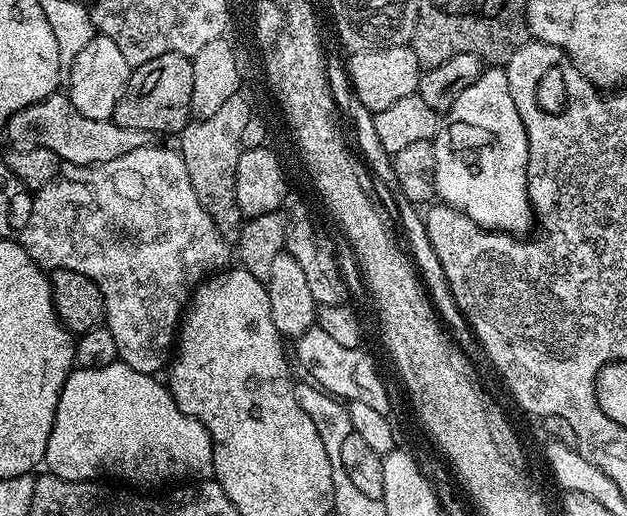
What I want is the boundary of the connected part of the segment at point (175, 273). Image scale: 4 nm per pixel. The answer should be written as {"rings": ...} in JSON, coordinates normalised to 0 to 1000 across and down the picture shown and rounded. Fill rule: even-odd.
{"rings":[[[241,283],[211,291],[191,306],[179,306],[179,314],[164,318],[100,324],[94,339],[53,374],[54,390],[48,395],[48,421],[43,422],[41,436],[35,442],[35,457],[32,455],[37,484],[70,523],[88,519],[121,523],[128,531],[147,539],[147,547],[153,547],[153,554],[159,554],[159,570],[166,578],[169,595],[166,628],[167,634],[179,640],[179,655],[185,655],[188,698],[211,709],[211,717],[223,717],[238,729],[246,729],[258,711],[258,719],[266,711],[274,690],[274,676],[281,667],[281,645],[285,641],[293,599],[298,595],[303,576],[308,574],[311,558],[337,531],[359,521],[370,504],[368,475],[367,481],[360,475],[362,459],[341,436],[341,424],[335,421],[332,407],[324,399],[313,368],[306,368],[306,353],[300,345],[300,329],[290,312],[289,295],[276,285],[271,285],[273,289],[252,285]]]}

